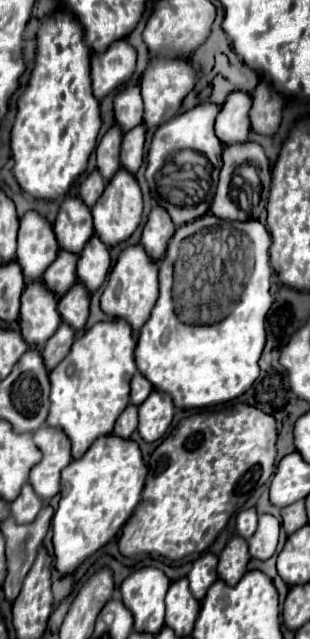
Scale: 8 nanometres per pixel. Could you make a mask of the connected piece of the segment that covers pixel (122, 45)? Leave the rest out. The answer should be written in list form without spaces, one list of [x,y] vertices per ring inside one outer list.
[[[124,38],[116,40],[102,54],[92,54],[90,58],[90,78],[92,90],[98,100],[122,86],[136,68],[136,48]]]

